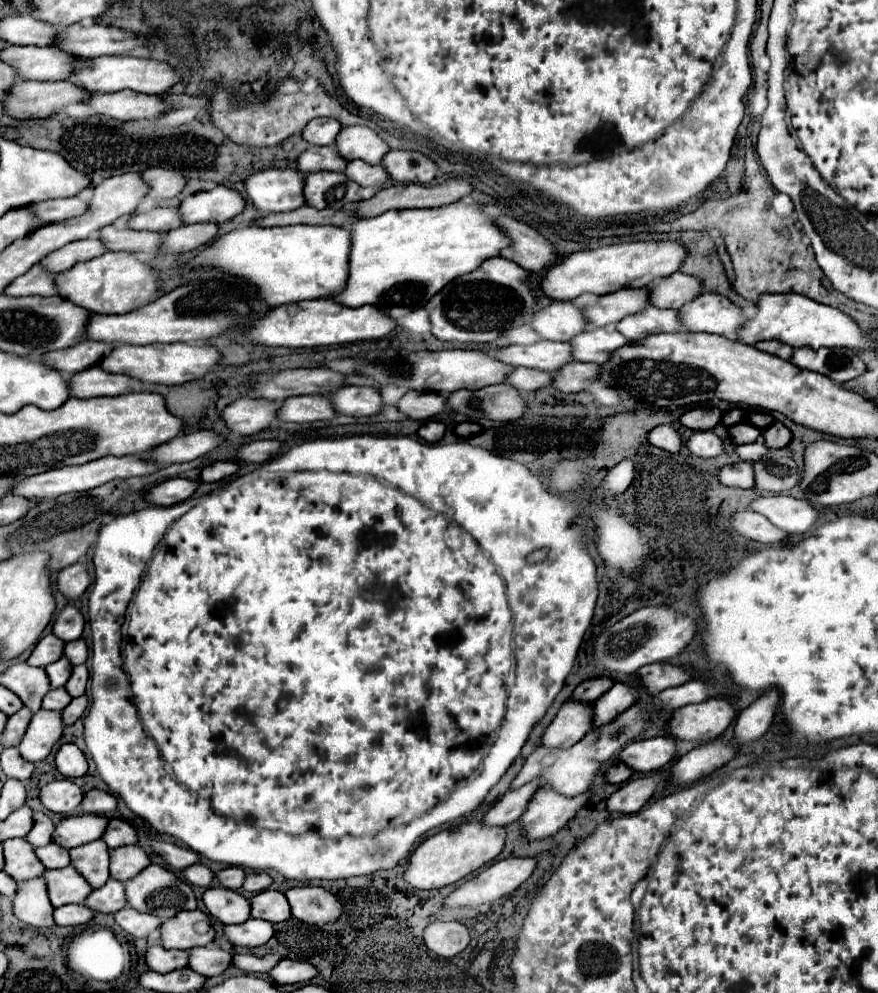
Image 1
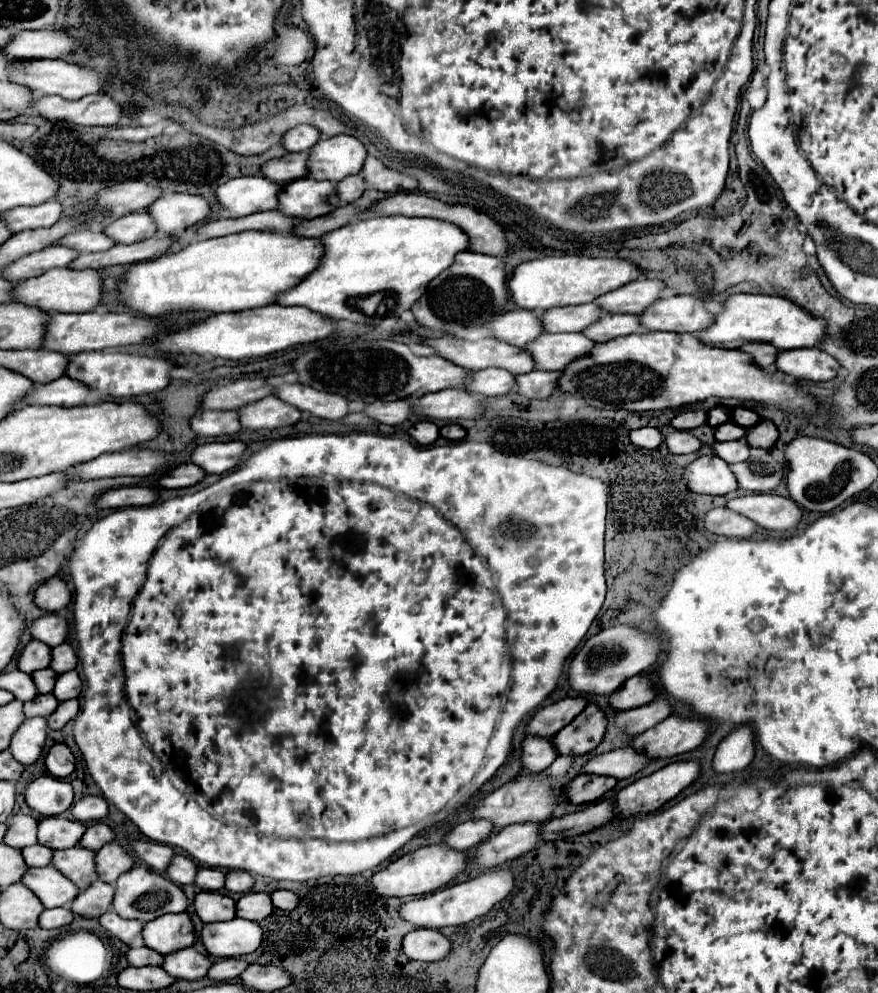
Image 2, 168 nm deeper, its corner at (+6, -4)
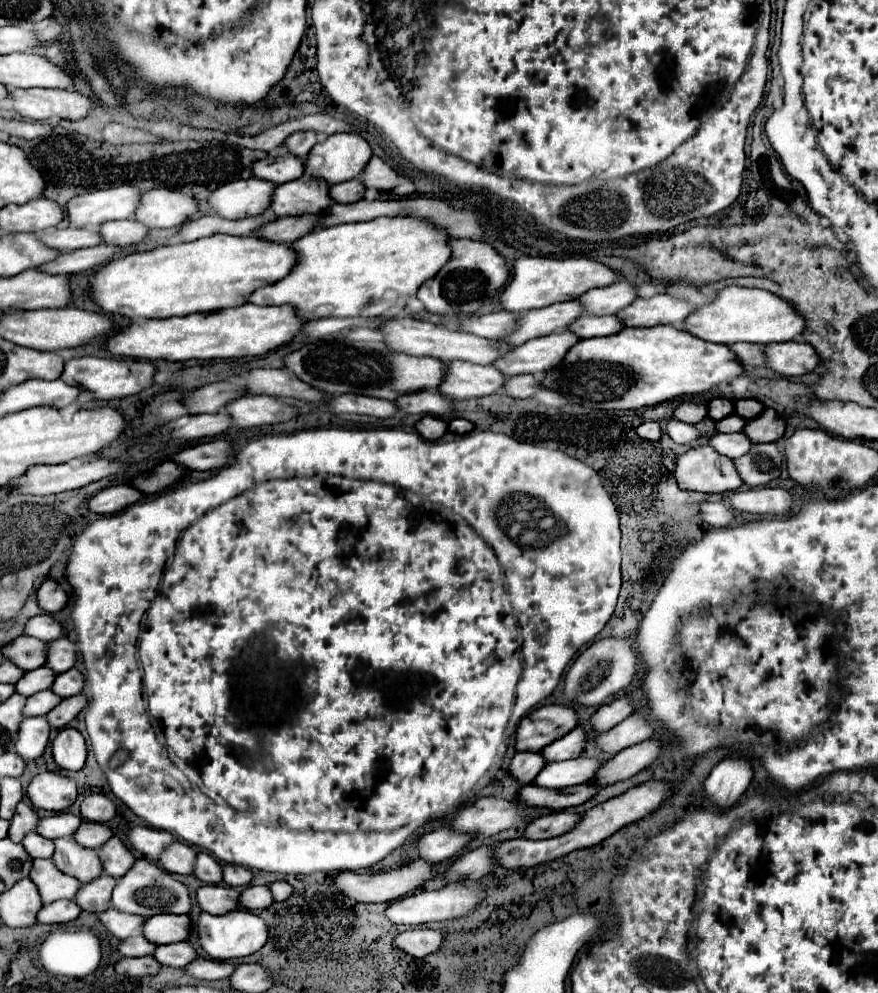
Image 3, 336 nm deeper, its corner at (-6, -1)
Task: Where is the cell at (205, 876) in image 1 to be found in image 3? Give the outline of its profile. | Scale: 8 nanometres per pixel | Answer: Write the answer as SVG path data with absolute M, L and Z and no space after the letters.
M176 840L170 848L166 848L166 852L162 852L160 864L164 870L172 874L192 874L196 864L196 854L198 852L192 846L186 846Z

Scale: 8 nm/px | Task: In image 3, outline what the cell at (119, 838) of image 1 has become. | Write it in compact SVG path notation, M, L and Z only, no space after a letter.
M84 822L78 832L74 834L74 840L84 846L84 848L100 848L102 844L106 844L110 838L114 836L114 832L106 826L106 824L98 824L98 822Z

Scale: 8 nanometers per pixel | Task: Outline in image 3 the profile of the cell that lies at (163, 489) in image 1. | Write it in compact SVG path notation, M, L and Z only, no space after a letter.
M120 484L120 486L110 486L104 488L102 492L98 492L98 496L94 496L94 500L90 500L88 508L96 514L116 514L122 512L122 508L128 508L130 504L136 504L144 498L144 494L128 484Z

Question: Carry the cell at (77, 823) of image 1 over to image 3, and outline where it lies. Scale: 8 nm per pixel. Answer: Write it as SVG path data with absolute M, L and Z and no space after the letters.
M60 812L60 814L52 814L52 816L42 818L36 832L44 838L50 838L50 840L72 838L80 824L82 824L82 818L78 818L70 812Z

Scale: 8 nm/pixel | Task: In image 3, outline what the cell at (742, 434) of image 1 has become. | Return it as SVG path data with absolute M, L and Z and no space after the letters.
M732 414L732 416L726 416L722 420L716 422L716 430L718 432L724 432L724 434L732 434L732 432L742 432L746 426L746 420L740 418L738 414Z

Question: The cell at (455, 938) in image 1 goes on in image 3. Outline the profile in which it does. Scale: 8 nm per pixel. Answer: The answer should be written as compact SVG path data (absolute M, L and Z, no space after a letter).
M414 928L408 932L402 932L396 936L394 944L408 952L414 958L424 958L428 954L434 954L442 948L444 944L444 934L440 930L430 930L430 928Z

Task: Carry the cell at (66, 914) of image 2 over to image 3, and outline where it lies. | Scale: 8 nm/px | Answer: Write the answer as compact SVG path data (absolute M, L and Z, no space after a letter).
M58 900L52 904L44 904L44 908L38 912L40 924L66 924L76 920L80 914L80 908L74 900Z

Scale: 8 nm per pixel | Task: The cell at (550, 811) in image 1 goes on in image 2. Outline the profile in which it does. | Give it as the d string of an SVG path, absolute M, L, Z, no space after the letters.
M516 823L490 835L476 849L474 863L480 869L494 869L532 851L540 841L540 823Z

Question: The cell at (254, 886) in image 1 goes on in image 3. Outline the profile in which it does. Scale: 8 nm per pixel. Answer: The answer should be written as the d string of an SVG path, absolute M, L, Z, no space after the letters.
M226 864L224 866L224 884L228 886L248 886L252 882L252 872L244 866L236 866L236 864Z

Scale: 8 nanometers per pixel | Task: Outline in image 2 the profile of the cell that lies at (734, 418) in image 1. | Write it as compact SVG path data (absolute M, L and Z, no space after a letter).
M718 405L718 407L714 407L714 409L708 411L708 425L710 427L718 427L718 425L726 423L728 419L730 419L730 409L728 407Z

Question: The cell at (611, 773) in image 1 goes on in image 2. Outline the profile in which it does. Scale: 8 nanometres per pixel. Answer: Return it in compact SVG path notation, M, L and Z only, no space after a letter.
M580 773L578 777L574 777L566 785L564 797L574 805L594 803L600 797L604 797L614 785L616 785L616 779L612 779L612 777L598 777L598 775Z

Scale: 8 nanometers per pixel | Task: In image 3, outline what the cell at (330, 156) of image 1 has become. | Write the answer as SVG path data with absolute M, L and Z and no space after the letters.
M282 156L282 158L266 158L266 160L258 160L252 168L252 174L256 174L258 178L266 178L274 184L284 184L290 182L294 178L300 178L304 174L304 160L298 156Z

